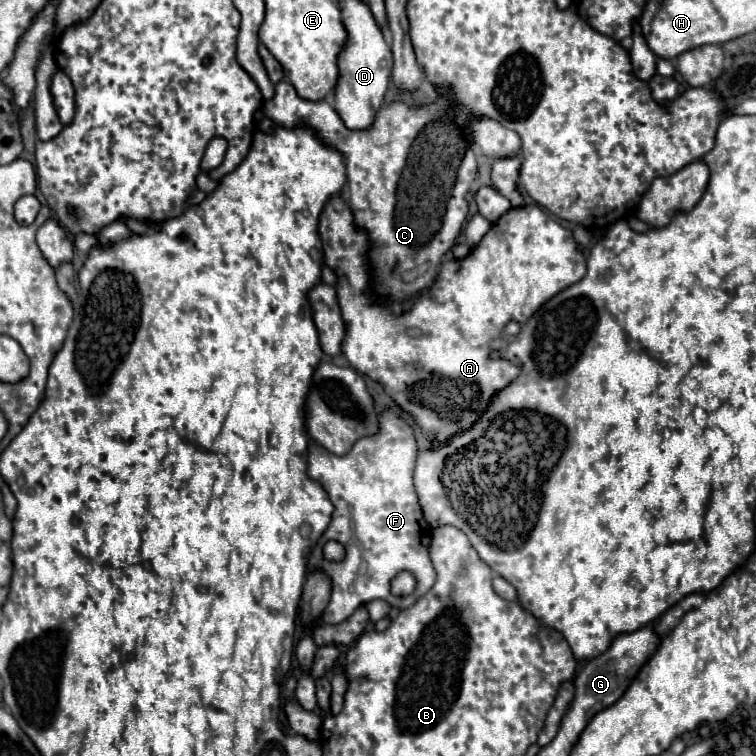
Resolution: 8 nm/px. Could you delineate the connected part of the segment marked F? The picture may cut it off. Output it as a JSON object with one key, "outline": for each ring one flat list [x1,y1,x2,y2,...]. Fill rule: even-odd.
{"outline":[[392,411,382,413,378,421,380,433,374,437,362,437,344,457,328,453,318,443,310,445,308,475,322,483,334,505,332,521,316,543,308,565,308,569,324,565,324,569,332,573,332,599,322,613,324,623,340,623,360,605,374,599,384,599,390,605,406,609,412,601,416,601,416,597,422,597,436,579,428,557,430,525,422,517,412,483,418,453,414,431],[328,541,338,541,344,545,342,561,324,559,322,547],[402,571,414,575,416,589,406,597,396,597,390,591,390,581]]}

